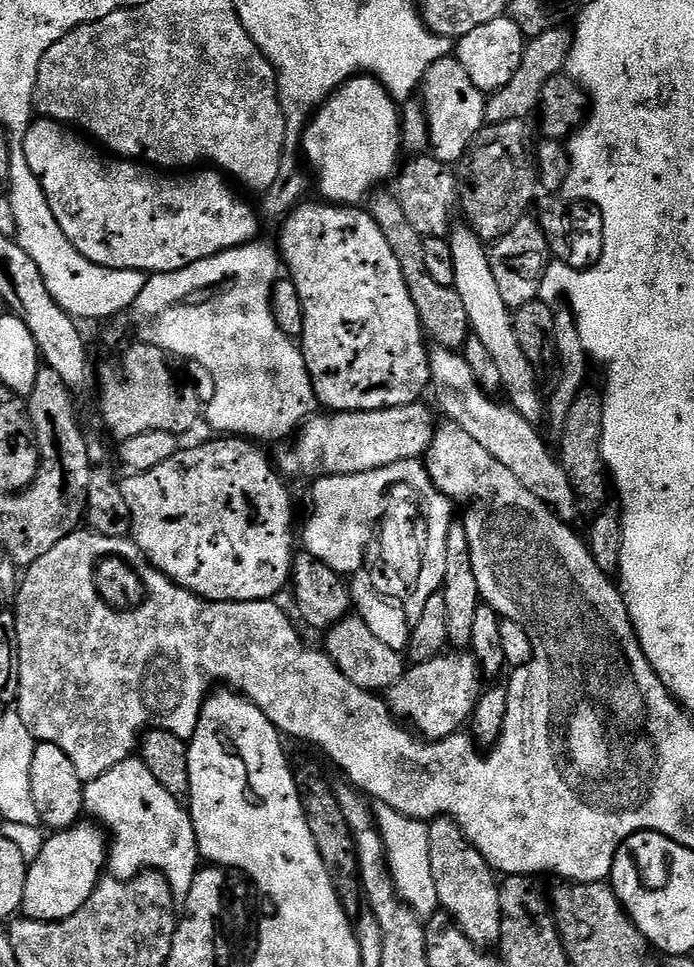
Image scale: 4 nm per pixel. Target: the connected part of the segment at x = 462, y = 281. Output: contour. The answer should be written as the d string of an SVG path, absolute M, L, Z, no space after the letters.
M456 226L451 229L447 242L454 262L452 287L455 288L458 298L462 298L462 306L466 306L471 335L476 336L478 342L483 342L487 352L494 357L502 378L503 395L508 395L505 396L507 403L511 404L518 414L522 414L526 422L539 425L546 416L546 400L543 395L540 397L540 388L536 385L533 357L526 355L522 346L518 346L518 334L514 334L512 325L514 312L506 306L506 302L502 302L502 293L494 283L494 270L490 270L489 249L485 241L471 228Z

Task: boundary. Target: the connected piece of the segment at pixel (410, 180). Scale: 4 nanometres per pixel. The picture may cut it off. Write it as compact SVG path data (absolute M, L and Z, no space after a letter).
M416 154L409 160L412 161L405 168L403 165L395 177L394 194L398 198L398 206L402 206L410 226L414 226L420 236L447 237L454 224L452 211L455 213L458 208L457 177L449 165L431 154Z

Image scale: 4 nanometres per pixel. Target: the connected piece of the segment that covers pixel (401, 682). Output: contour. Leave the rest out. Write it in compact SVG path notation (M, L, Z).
M452 650L421 664L412 664L400 675L398 682L394 682L394 686L386 689L386 703L397 721L411 726L425 741L444 740L447 736L457 735L463 729L460 727L463 724L465 727L471 721L474 706L480 701L482 691L480 680L482 681L480 665L477 664L471 651Z

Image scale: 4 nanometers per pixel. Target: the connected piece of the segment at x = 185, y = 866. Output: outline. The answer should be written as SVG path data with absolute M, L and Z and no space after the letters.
M129 758L118 762L118 766L106 770L98 778L87 781L84 785L84 810L89 817L93 816L91 819L103 829L110 841L106 861L107 875L119 880L132 880L141 872L160 872L170 882L172 895L177 901L182 902L186 894L190 894L190 886L194 886L194 874L202 867L192 817L187 807L154 778L141 759Z

